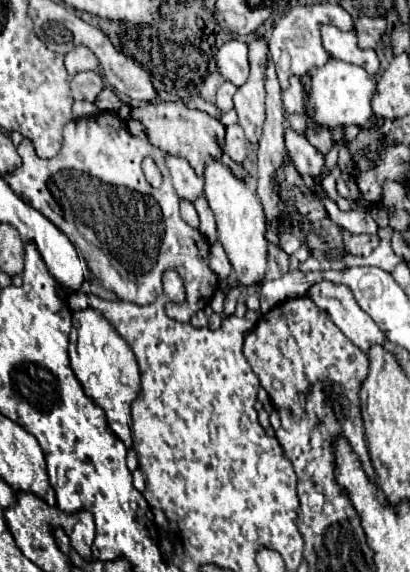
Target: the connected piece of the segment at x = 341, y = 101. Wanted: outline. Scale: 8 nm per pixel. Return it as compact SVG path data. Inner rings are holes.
M331 58L325 66L311 68L307 74L311 80L309 90L305 90L301 76L289 78L289 88L283 90L285 112L309 118L309 110L313 110L313 122L327 130L337 126L365 126L371 120L371 98L377 82L363 68Z

